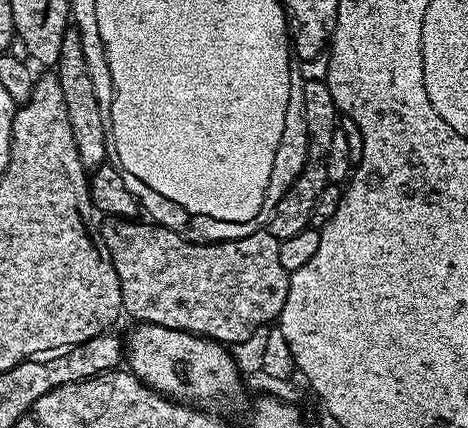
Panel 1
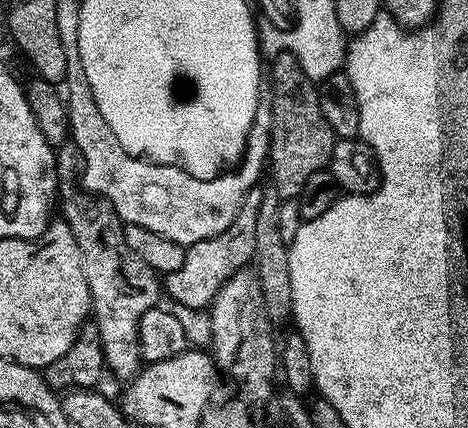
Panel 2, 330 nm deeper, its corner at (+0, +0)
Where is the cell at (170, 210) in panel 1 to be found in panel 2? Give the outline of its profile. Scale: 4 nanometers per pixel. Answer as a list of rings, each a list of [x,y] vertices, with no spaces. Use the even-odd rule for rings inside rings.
[[[77,70],[66,78],[67,88],[70,136],[84,159],[83,183],[109,200],[125,224],[154,230],[154,234],[185,246],[214,238],[232,225],[246,194],[258,184],[257,180],[240,180],[240,172],[244,172],[244,164],[248,164],[248,148],[252,148],[252,130],[260,113],[260,103],[253,109],[236,156],[224,161],[216,172],[200,176],[178,160],[158,160],[128,149],[100,108],[99,97],[84,71]]]

